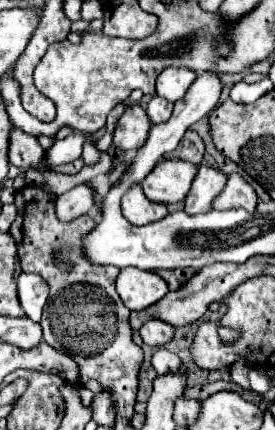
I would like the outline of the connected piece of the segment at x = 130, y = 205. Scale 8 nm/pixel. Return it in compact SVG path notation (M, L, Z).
M136 184L122 198L122 214L126 216L128 222L132 222L136 226L144 226L144 224L164 218L168 214L168 208L166 208L166 204L148 200L144 196L142 188Z

